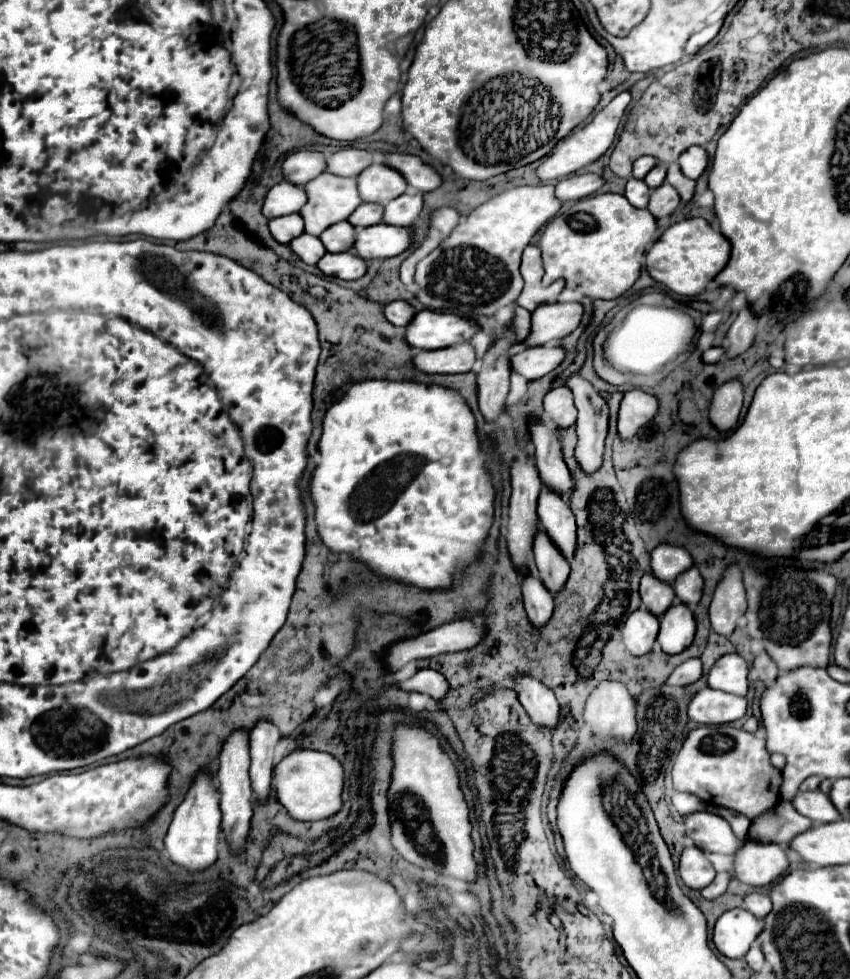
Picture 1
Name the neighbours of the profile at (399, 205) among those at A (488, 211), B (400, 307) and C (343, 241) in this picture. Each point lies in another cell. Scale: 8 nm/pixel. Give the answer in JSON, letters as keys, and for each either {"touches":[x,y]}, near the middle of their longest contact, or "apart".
{"A":"apart","B":"apart","C":"apart"}

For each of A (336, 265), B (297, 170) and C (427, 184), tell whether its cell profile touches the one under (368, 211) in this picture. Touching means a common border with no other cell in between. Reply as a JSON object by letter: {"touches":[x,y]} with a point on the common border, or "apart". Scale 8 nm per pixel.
{"A":"apart","B":"apart","C":"apart"}

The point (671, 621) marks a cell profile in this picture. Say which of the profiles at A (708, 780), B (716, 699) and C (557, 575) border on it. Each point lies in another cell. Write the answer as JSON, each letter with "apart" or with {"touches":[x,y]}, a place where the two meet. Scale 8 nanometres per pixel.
{"A":"apart","B":"apart","C":"apart"}

